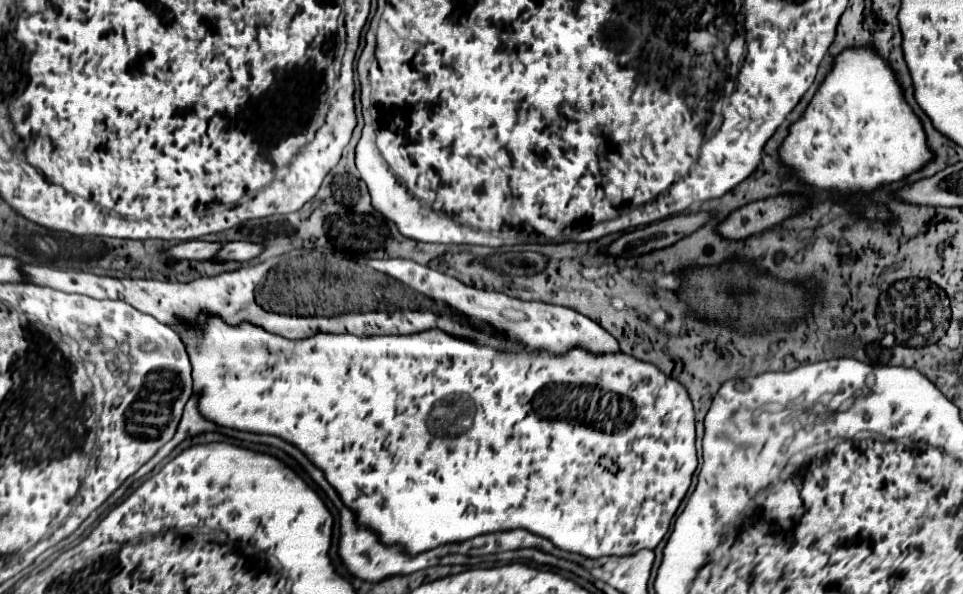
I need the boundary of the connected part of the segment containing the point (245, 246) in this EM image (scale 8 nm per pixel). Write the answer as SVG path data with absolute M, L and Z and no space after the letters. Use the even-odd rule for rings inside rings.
M226 242L222 244L222 248L216 252L214 260L216 262L228 262L228 260L238 260L238 262L246 262L254 256L258 256L264 248L260 244L254 242Z

